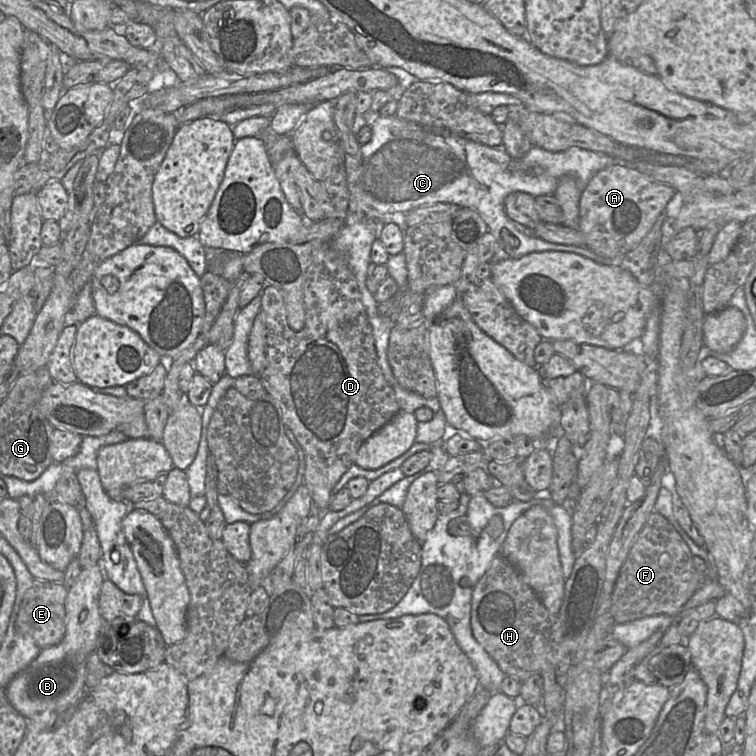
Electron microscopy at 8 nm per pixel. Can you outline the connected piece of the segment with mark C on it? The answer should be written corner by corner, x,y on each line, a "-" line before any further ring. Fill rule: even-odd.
396,115
378,116
375,120
371,120
370,127
371,140
360,147
362,164
357,184
350,185
349,211
345,218
345,225
329,241
329,245
339,255
344,255
358,283
362,303
373,329
378,364
386,381
394,389
400,411
414,413
421,407
428,407
435,415
428,422
418,422
416,443
403,455
383,467
365,470
353,464
334,486
332,497
346,487
353,478
364,477
371,482
391,470
400,468
402,463
413,454
441,445
444,443
441,440
447,426
439,399
437,397
426,399
401,387
388,362
389,336
396,325
395,319
383,317
378,313
378,303
366,287
366,277
371,264
371,247
378,239
380,230
377,215
395,212
406,214
415,208
435,203
451,203
459,208
470,208
482,217
488,230
495,237
495,252
490,264
543,251
575,253
602,265
614,265
616,262
614,259
596,254
585,246
551,243
538,238
532,235
532,229
525,228
510,219
504,210
504,199
510,193
524,192
533,197
553,195
559,179
565,175
573,177
583,190
597,172
617,163
613,157
578,147
571,147
562,152
550,152
532,145
522,158
513,159
503,147
488,147
453,135
445,129
426,127
398,118
-
503,235
513,235
519,239
519,246
516,248
507,246
502,240

